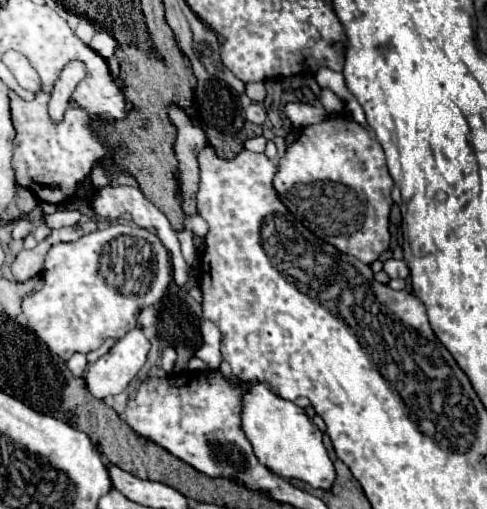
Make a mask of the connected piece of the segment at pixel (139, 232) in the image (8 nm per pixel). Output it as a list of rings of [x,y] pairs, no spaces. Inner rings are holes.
[[[110,225],[108,229],[98,229],[72,243],[58,243],[46,255],[46,265],[42,271],[46,285],[28,295],[22,301],[24,315],[30,329],[48,345],[48,349],[68,361],[74,353],[90,353],[98,349],[104,339],[120,339],[126,331],[136,325],[136,319],[144,307],[160,303],[168,285],[172,283],[170,273],[170,253],[162,241],[142,227],[132,225]]]

